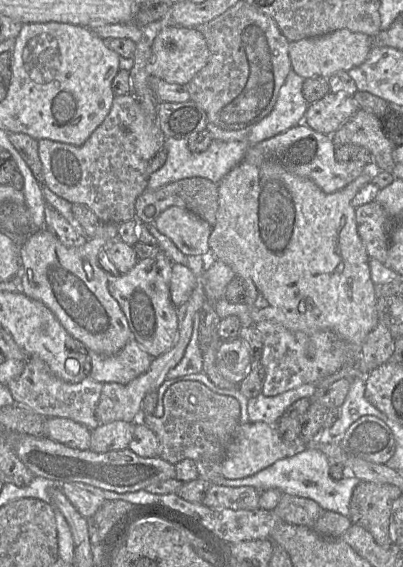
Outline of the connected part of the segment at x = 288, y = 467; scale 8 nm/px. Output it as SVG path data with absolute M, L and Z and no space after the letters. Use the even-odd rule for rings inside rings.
M308 448L293 456L286 457L276 461L271 466L259 471L258 473L242 479L221 479L221 485L229 487L252 486L258 491L269 489L278 489L283 494L289 494L302 498L309 498L317 502L324 510L333 511L343 516L349 517L349 504L354 488L360 483L360 480L354 475L346 475L341 480L334 480L330 476L330 465L328 458L321 451Z

